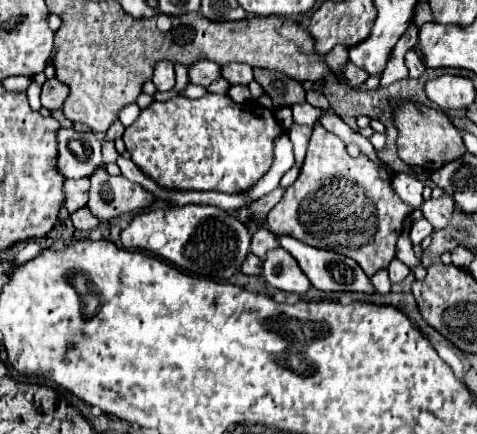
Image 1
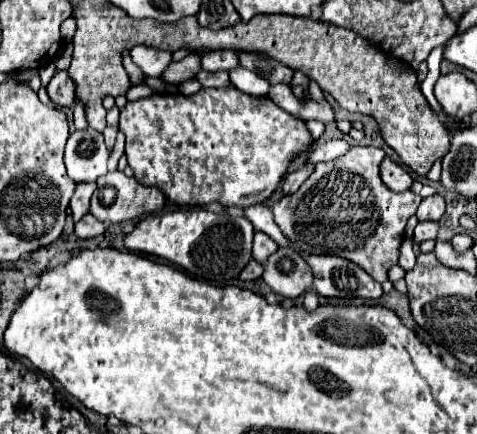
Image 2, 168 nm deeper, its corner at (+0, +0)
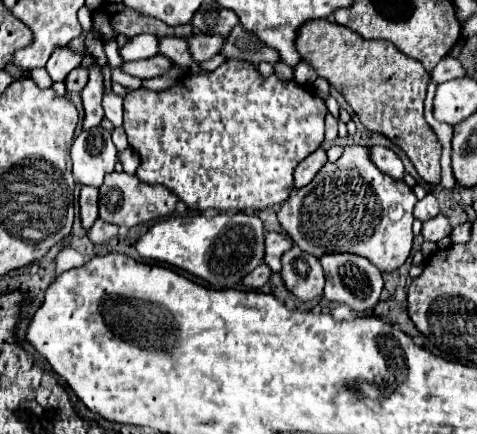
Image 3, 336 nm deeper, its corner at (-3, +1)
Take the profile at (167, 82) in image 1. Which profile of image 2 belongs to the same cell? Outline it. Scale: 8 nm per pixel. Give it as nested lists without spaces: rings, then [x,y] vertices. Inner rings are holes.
[[[137,45],[131,51],[131,59],[133,63],[149,77],[161,77],[163,71],[169,67],[171,63],[171,53],[169,51],[159,51],[153,47],[143,47]]]

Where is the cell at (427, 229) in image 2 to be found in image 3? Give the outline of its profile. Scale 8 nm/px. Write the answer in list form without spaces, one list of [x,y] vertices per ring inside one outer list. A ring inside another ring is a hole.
[[[438,214],[426,220],[422,226],[422,236],[424,240],[430,240],[430,242],[440,242],[442,238],[450,236],[450,232],[452,232],[452,226],[444,214]]]

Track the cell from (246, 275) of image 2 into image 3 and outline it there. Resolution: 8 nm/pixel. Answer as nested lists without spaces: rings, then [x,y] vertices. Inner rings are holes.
[[[262,262],[256,270],[252,270],[252,274],[248,274],[248,276],[244,276],[244,280],[242,280],[242,284],[246,286],[246,288],[250,288],[250,290],[256,290],[256,288],[262,288],[268,280],[270,280],[270,276],[272,276],[272,272],[270,272],[270,268]]]

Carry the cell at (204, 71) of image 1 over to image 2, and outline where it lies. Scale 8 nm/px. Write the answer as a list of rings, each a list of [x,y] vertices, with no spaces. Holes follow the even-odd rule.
[[[189,53],[185,59],[181,59],[177,63],[173,61],[169,65],[169,69],[165,71],[165,77],[163,79],[167,83],[179,85],[179,83],[185,83],[189,79],[195,79],[199,71],[201,71],[201,57],[197,53]]]

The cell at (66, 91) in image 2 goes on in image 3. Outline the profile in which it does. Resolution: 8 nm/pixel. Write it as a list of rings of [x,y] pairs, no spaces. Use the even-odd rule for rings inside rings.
[[[78,66],[78,68],[74,68],[68,74],[68,78],[66,78],[66,90],[68,92],[80,92],[86,86],[86,82],[88,82],[88,70]]]

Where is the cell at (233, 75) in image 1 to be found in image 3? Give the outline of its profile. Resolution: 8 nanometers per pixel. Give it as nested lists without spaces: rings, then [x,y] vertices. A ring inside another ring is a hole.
[[[194,34],[190,38],[186,38],[188,42],[188,48],[190,48],[190,54],[196,62],[202,62],[202,60],[208,60],[212,56],[218,54],[218,50],[222,48],[224,44],[224,38],[222,36],[204,36],[204,34]]]

